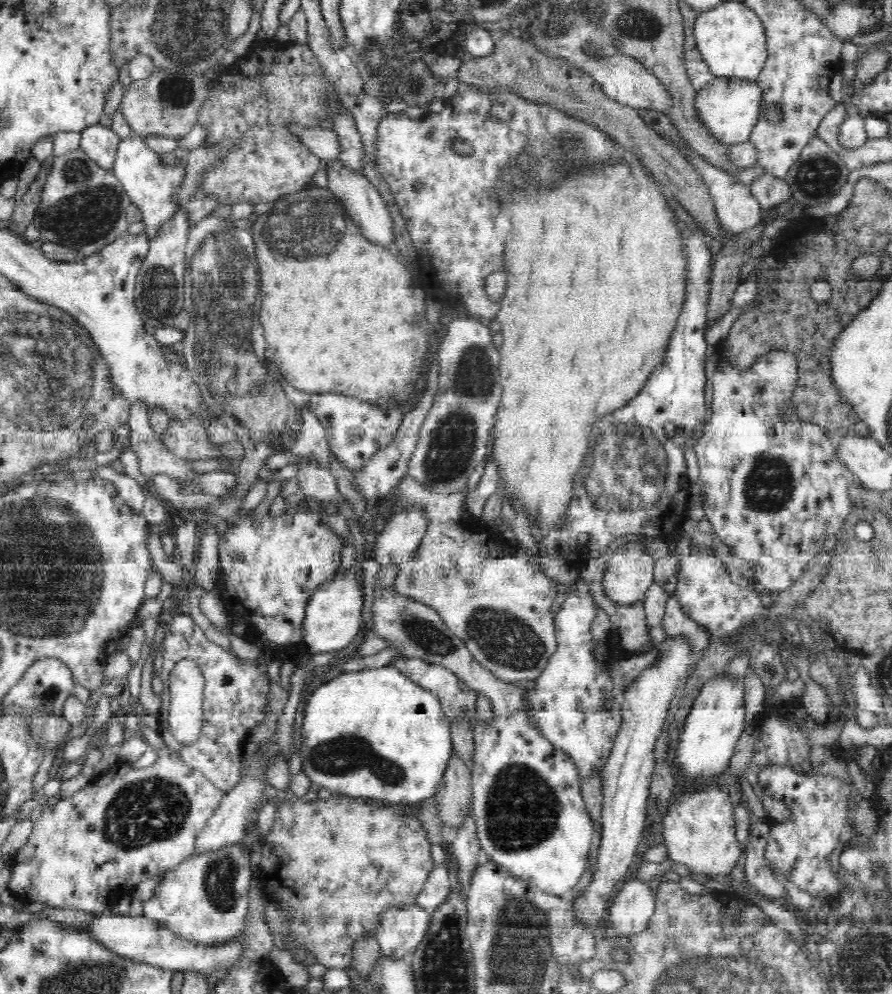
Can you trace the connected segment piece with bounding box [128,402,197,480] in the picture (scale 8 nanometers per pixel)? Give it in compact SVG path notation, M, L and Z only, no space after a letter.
M138 402L128 408L130 446L138 457L139 469L150 478L153 474L167 474L177 480L192 480L197 476L190 461L171 453L153 432L147 404Z

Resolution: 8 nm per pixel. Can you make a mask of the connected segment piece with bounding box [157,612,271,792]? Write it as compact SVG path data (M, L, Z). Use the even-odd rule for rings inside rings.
M180 613L177 617L168 616L162 630L162 670L159 676L163 681L160 694L161 707L157 716L158 733L166 746L175 750L181 759L198 769L210 782L225 792L240 782L240 761L243 756L244 743L257 724L266 716L267 695L270 691L268 674L263 676L256 664L249 663L224 648L217 646L206 638L198 627L198 622L190 613ZM192 659L204 675L204 692L202 694L203 723L198 738L189 745L182 745L170 733L168 712L170 706L169 674L179 660Z

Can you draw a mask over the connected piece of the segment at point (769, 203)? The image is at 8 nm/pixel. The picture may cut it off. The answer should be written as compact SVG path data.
M760 174L750 184L750 190L760 202L762 209L773 212L779 206L787 204L792 198L792 191L785 180L774 175Z

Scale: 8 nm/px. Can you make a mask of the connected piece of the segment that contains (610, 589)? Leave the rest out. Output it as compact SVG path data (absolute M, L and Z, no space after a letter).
M631 542L624 547L620 547L607 560L605 572L603 574L602 586L605 595L619 605L632 604L638 601L644 601L647 592L654 582L652 569L654 568L654 558L644 551L640 543Z

